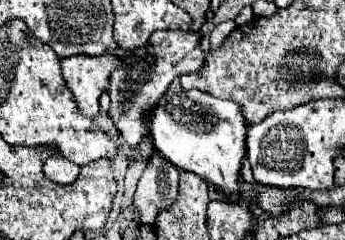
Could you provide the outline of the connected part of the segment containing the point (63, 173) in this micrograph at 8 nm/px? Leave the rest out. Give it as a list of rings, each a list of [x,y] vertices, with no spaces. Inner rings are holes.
[[[54,155],[44,163],[44,173],[48,179],[52,179],[54,183],[74,183],[80,175],[80,167],[76,167],[74,163],[62,165],[62,155]]]

